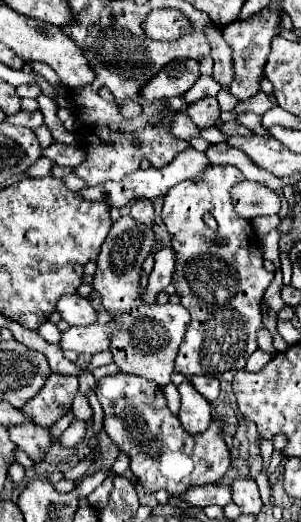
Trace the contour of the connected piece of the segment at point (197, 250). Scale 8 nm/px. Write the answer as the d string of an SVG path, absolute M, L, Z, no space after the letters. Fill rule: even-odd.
M232 165L208 167L202 181L178 183L164 197L160 215L172 235L172 251L176 255L174 285L168 285L165 292L178 293L180 303L192 317L176 357L176 371L186 379L192 375L212 375L220 381L232 381L236 371L244 369L246 359L258 349L256 331L262 327L260 303L274 273L268 273L262 265L262 251L257 237L250 232L250 221L236 215L232 207L230 189L240 181L244 181L244 175ZM204 213L212 213L218 223L216 231L208 229L202 219ZM206 235L218 235L228 243L214 247Z

